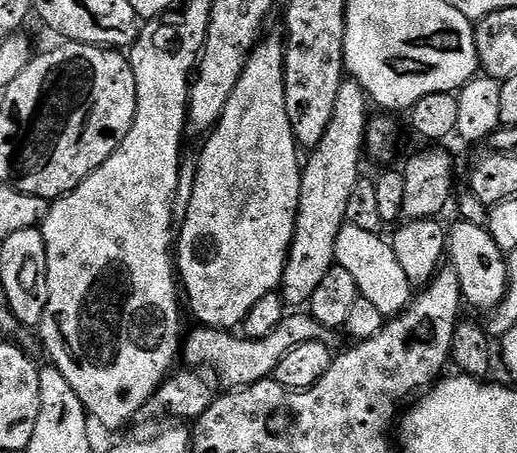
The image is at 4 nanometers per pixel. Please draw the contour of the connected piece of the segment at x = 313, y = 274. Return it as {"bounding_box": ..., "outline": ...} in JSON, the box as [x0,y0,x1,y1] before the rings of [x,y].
{"bounding_box":[282,80,372,303],"outline":[[[354,80],[343,81],[336,98],[334,115],[324,136],[313,147],[314,154],[302,173],[302,209],[298,211],[298,233],[290,246],[290,259],[282,277],[284,294],[291,303],[313,298],[320,280],[336,265],[338,237],[351,213],[350,201],[359,179],[363,177],[362,154],[366,150],[366,130],[370,127],[372,98],[366,87]]]}

